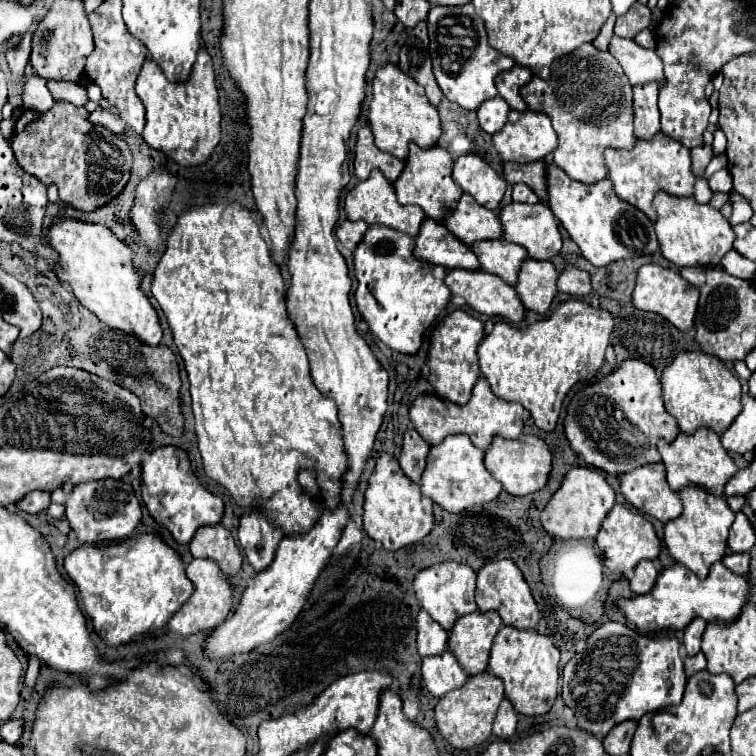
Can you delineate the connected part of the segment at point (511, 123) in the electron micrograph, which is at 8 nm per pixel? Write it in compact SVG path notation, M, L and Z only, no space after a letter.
M511 111L507 123L501 131L493 135L493 145L505 163L531 163L545 159L557 147L557 133L551 125L551 119L539 111Z

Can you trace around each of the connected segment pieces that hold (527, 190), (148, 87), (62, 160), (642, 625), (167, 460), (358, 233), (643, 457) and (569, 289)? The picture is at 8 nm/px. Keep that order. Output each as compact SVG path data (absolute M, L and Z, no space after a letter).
M517 183L513 187L513 201L521 201L521 203L537 203L539 197L531 191L531 187L527 187L525 183Z
M205 47L199 49L195 67L187 83L171 83L151 57L145 59L135 87L139 99L147 109L147 125L143 139L153 147L165 151L179 165L201 165L209 159L211 151L221 137L221 111L215 85L215 73L211 67L211 55Z
M57 101L45 113L25 111L17 119L15 133L11 137L11 147L15 151L19 165L27 173L33 173L39 179L43 179L47 185L57 183L59 197L81 211L93 211L93 209L101 207L103 203L111 201L113 197L117 197L123 191L123 187L127 185L129 173L131 173L131 149L127 147L127 143L119 135L111 133L109 129L91 125L87 121L87 115L89 113L83 107L75 107L67 101Z
M721 561L711 565L711 571L703 581L697 575L693 575L693 571L687 571L687 567L673 563L669 567L663 567L651 593L619 599L617 607L639 631L655 633L661 629L685 629L687 623L691 623L691 619L695 617L701 617L705 621L733 621L739 617L739 611L747 603L747 599L747 577L727 571Z
M167 445L167 447L159 447L151 451L143 459L141 479L143 479L141 493L143 493L143 503L147 511L157 523L165 525L171 531L177 543L189 545L199 527L217 525L225 513L223 501L199 483L199 479L191 471L189 455L179 447Z
M347 219L347 221L343 221L343 223L337 227L335 235L337 235L337 239L339 239L341 245L345 245L347 249L353 251L353 249L357 247L357 243L361 241L365 229L367 229L367 223L363 223L363 221L349 221L349 219Z
M625 359L615 371L605 375L601 381L579 387L567 405L567 415L565 415L563 427L565 427L565 435L567 435L573 451L577 455L581 455L587 465L599 467L599 469L607 471L609 475L623 475L641 465L661 461L661 455L657 451L657 439L665 437L669 441L679 435L679 425L675 423L675 417L669 415L663 407L661 383L659 383L655 369L651 365L639 363L635 359Z
M565 265L565 269L561 271L559 279L557 279L557 287L563 293L569 295L589 295L591 293L591 283L589 283L589 273L577 269L575 265Z

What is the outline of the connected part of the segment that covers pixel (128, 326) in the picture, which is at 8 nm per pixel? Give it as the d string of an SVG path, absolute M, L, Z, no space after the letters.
M55 217L47 229L47 243L51 243L59 255L59 267L55 267L59 283L69 287L83 307L97 315L105 325L135 335L147 345L161 343L163 329L159 315L139 287L141 277L135 273L131 263L133 251L119 241L109 227Z

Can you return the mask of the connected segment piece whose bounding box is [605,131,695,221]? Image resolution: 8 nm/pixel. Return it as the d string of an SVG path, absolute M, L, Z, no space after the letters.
M661 131L649 141L637 139L635 147L629 151L607 149L605 165L609 169L609 179L613 183L615 195L619 195L619 199L635 205L637 209L641 209L651 221L655 221L655 217L657 217L655 209L651 205L657 191L667 191L671 195L681 195L681 197L693 195L695 175L691 173L689 149L683 147L681 143L675 143L675 139L667 139L667 135L663 135Z

